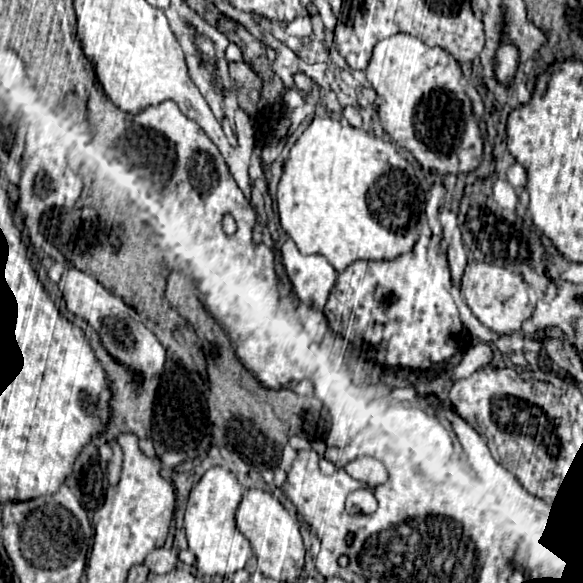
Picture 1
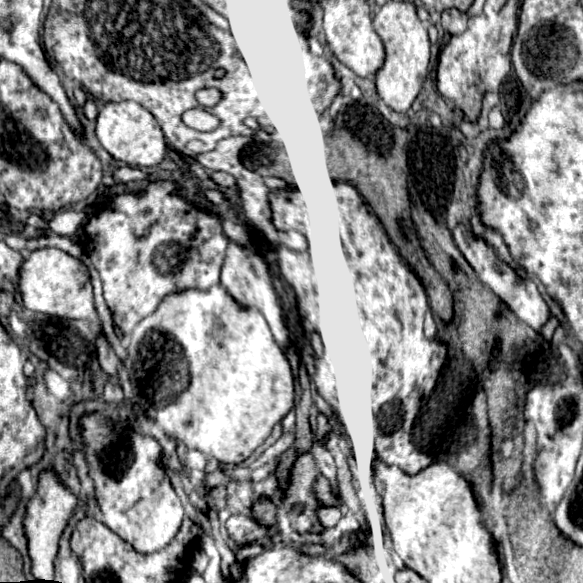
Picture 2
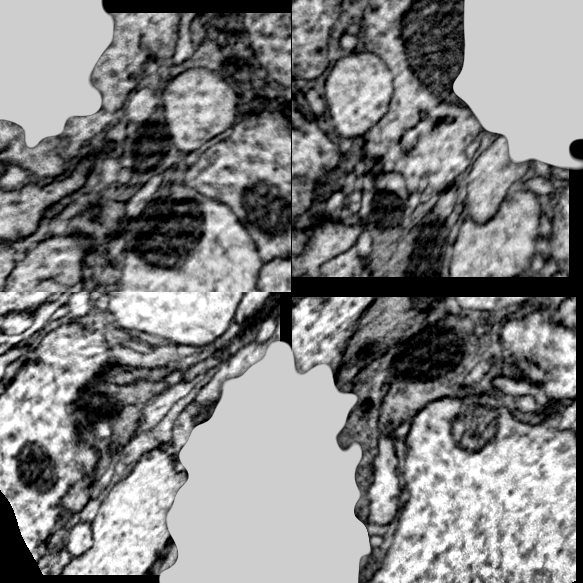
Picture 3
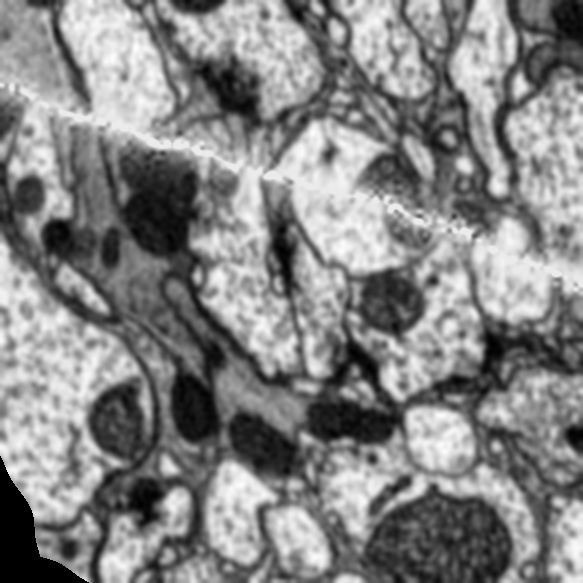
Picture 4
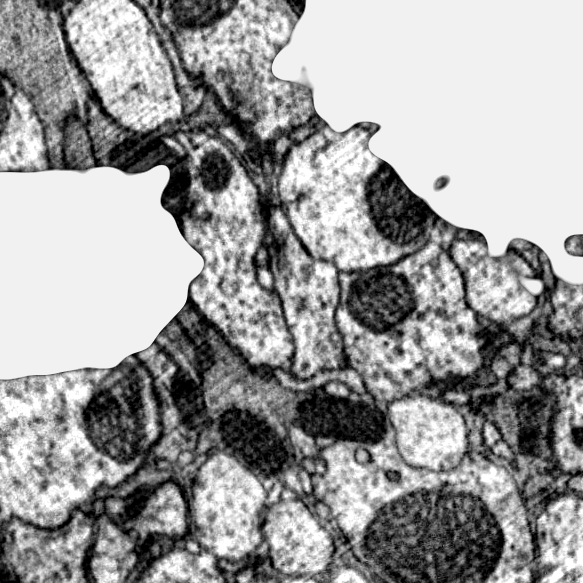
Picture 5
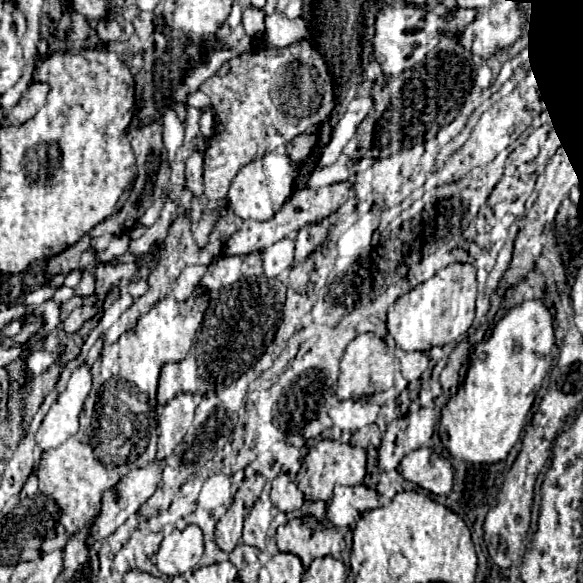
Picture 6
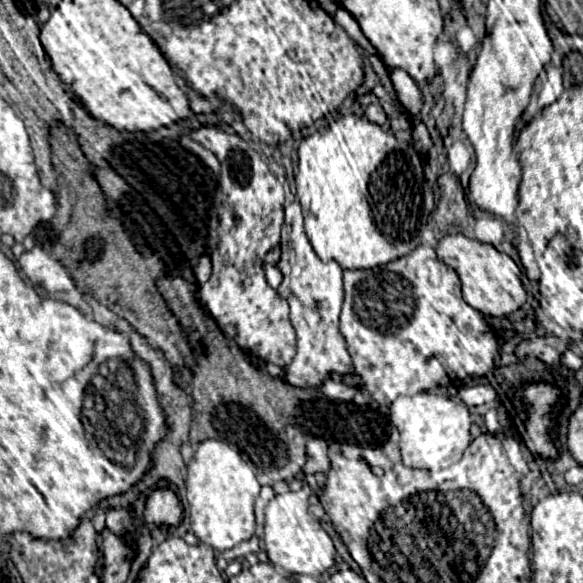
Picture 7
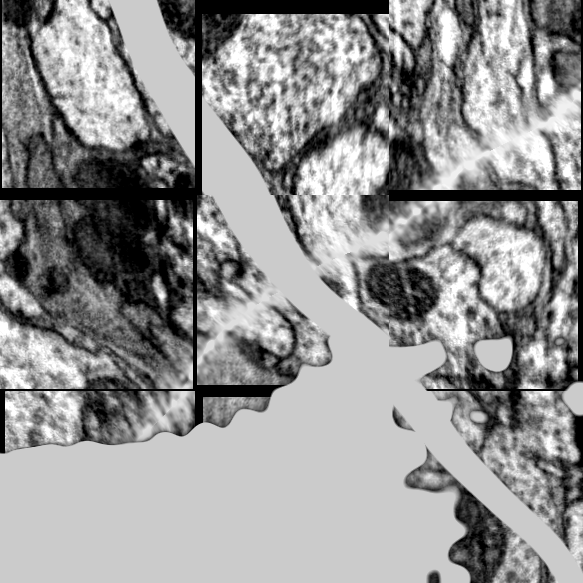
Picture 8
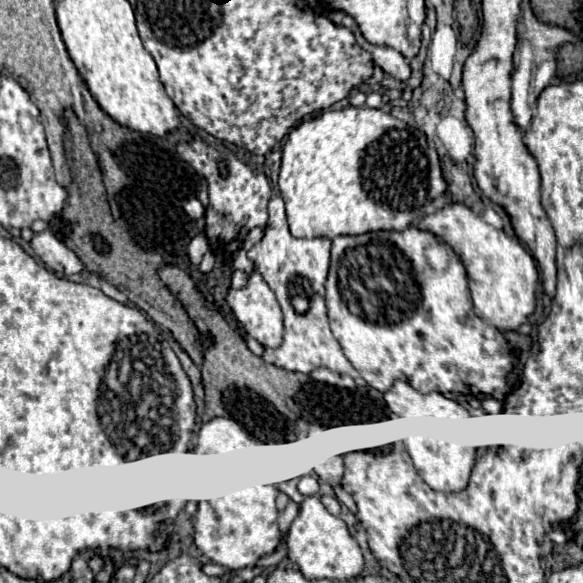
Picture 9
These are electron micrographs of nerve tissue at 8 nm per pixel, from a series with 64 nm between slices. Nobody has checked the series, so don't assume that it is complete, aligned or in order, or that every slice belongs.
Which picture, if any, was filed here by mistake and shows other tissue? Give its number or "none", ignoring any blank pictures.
6

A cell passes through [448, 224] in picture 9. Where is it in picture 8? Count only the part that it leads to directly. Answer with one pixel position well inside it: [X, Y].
[512, 266]

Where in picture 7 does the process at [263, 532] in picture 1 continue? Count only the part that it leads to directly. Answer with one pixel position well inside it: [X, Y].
[295, 542]

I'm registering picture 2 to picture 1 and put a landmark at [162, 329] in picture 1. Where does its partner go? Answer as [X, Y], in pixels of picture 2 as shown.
[452, 259]

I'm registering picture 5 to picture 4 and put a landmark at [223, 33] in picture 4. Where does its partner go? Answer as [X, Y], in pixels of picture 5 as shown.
[233, 37]

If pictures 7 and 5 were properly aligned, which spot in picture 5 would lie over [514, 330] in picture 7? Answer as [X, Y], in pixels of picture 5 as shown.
[511, 335]

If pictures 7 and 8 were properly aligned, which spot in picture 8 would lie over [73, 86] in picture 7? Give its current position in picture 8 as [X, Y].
[58, 98]

